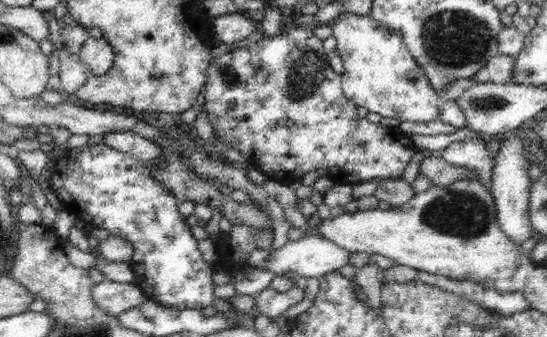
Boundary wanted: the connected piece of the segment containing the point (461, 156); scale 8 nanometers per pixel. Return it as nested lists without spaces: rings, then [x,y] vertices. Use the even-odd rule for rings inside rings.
[[[478,135],[475,139],[465,139],[451,143],[441,151],[441,158],[450,165],[467,167],[477,173],[477,180],[491,192],[494,158],[487,147],[488,137]]]

